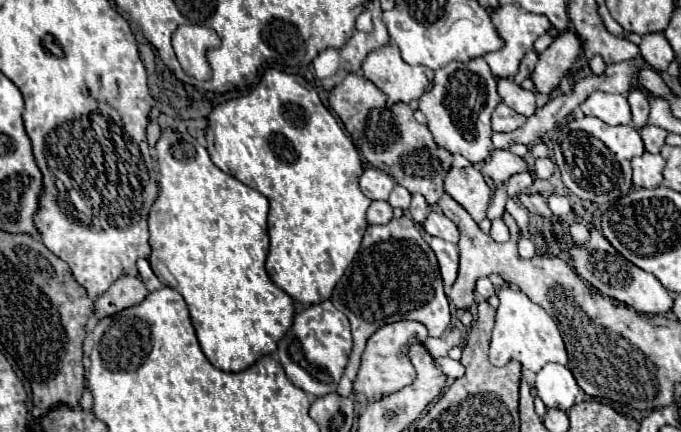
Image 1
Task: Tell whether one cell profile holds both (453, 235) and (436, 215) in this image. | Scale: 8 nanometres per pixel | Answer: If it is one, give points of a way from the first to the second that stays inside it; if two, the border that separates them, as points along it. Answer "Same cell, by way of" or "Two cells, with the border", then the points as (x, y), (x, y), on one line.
Same cell, by way of (446, 223)

